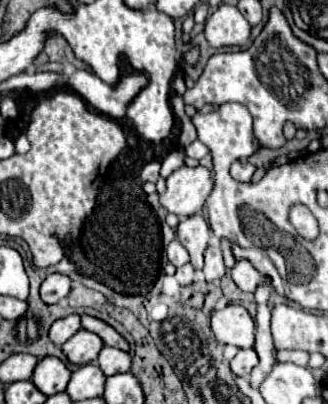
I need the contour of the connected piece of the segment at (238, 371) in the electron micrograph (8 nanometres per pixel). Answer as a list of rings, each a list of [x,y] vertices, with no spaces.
[[[240,349],[238,355],[230,361],[230,369],[234,375],[246,377],[258,363],[258,355],[254,349]]]

